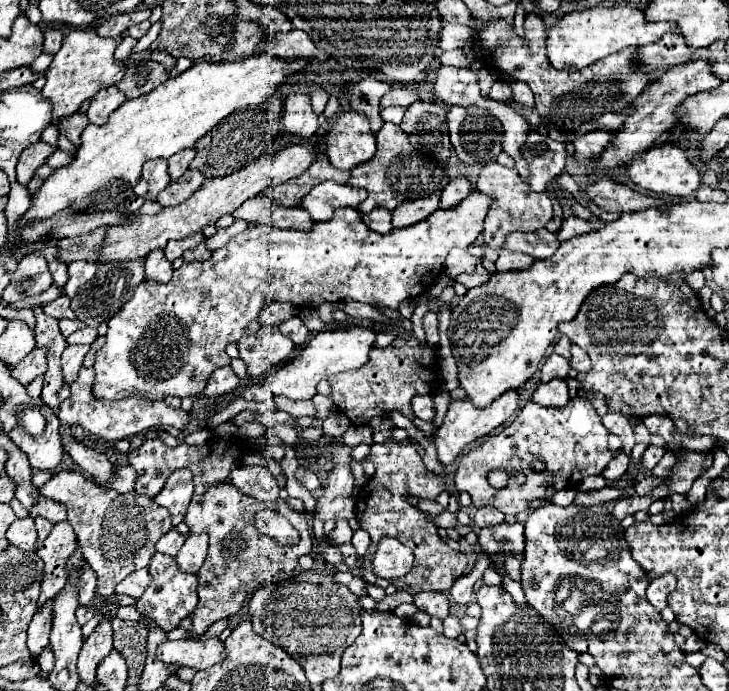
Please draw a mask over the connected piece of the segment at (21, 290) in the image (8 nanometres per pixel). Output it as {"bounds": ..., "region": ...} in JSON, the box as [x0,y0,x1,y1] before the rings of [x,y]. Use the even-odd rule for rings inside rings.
{"bounds":[3,254,53,302],"region":[[[29,254],[19,260],[9,286],[3,292],[3,298],[5,302],[19,302],[27,296],[45,292],[51,284],[53,284],[53,278],[51,278],[45,258],[37,254]]]}

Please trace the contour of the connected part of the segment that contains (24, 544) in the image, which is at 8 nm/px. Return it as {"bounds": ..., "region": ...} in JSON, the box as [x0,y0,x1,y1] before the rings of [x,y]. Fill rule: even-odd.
{"bounds":[7,518,37,550],"region":[[[33,518],[15,520],[7,530],[7,540],[9,540],[9,544],[13,544],[21,550],[37,550],[35,548],[37,530],[35,530],[35,524],[33,524]]]}

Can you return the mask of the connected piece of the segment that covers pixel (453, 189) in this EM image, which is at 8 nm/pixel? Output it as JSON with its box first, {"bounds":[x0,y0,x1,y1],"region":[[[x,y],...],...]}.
{"bounds":[439,178,471,208],"region":[[[455,178],[451,180],[443,192],[441,192],[441,200],[439,200],[439,208],[451,208],[451,206],[457,206],[459,202],[463,202],[463,198],[467,198],[467,194],[471,192],[471,186],[465,178]]]}

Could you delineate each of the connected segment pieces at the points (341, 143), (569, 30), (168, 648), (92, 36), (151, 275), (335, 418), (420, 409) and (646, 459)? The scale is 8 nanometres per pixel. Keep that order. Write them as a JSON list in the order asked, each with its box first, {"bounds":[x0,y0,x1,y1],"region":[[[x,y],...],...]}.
[{"bounds":[327,112,375,170],"region":[[[345,112],[341,114],[327,132],[327,158],[329,162],[339,170],[351,170],[359,164],[369,162],[375,156],[375,134],[369,128],[369,120],[363,114],[357,112]]]},{"bounds":[547,4,677,70],"region":[[[627,4],[617,6],[595,6],[583,10],[571,10],[559,18],[559,22],[547,34],[547,58],[557,70],[581,70],[605,58],[625,46],[645,46],[657,42],[665,32],[677,32],[675,22],[647,22],[643,10]]]},{"bounds":[157,638,225,670],"region":[[[219,638],[209,640],[167,640],[159,646],[157,656],[161,662],[175,662],[179,666],[191,666],[205,670],[225,660],[225,646]]]},{"bounds":[41,28,125,122],"region":[[[91,28],[73,30],[63,38],[61,50],[53,56],[53,62],[45,72],[47,82],[41,90],[41,94],[45,98],[49,98],[53,104],[53,122],[57,122],[59,118],[75,114],[81,108],[81,104],[85,100],[89,100],[91,96],[95,96],[101,88],[113,86],[123,78],[123,74],[125,74],[123,64],[119,64],[113,58],[113,52],[121,44],[121,40],[123,40],[123,36],[101,38]]]},{"bounds":[145,250,173,282],"region":[[[153,250],[145,256],[145,278],[155,282],[169,282],[173,274],[171,262],[165,258],[163,250]]]},{"bounds":[323,412,351,438],"region":[[[335,412],[335,414],[331,414],[327,420],[323,420],[323,432],[327,434],[327,436],[333,436],[333,438],[341,438],[343,436],[343,432],[351,426],[351,420],[345,416],[345,414],[339,414],[339,412]]]},{"bounds":[411,394,435,422],"region":[[[417,394],[417,398],[411,400],[411,408],[413,408],[413,412],[415,412],[417,418],[433,422],[435,414],[433,414],[433,400],[431,400],[429,394],[427,394],[427,396],[419,396],[419,394]]]},{"bounds":[643,446,665,470],"region":[[[649,446],[643,454],[643,466],[647,470],[653,470],[653,466],[661,460],[663,454],[665,454],[665,446]]]}]

